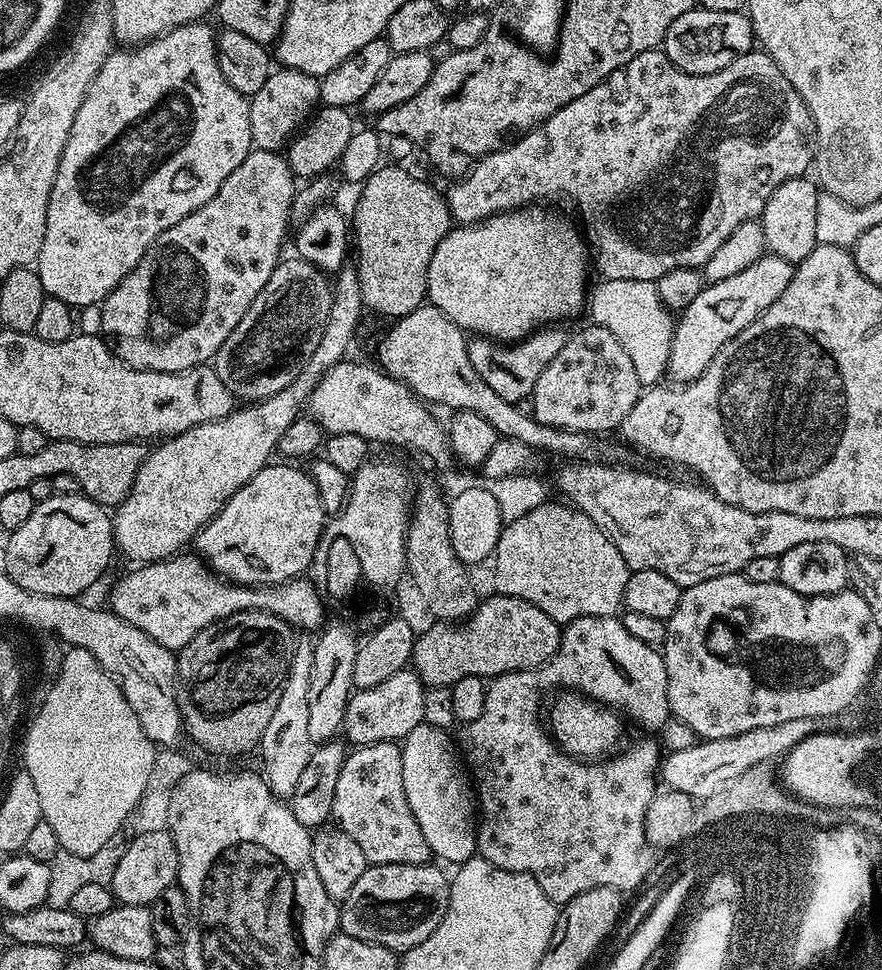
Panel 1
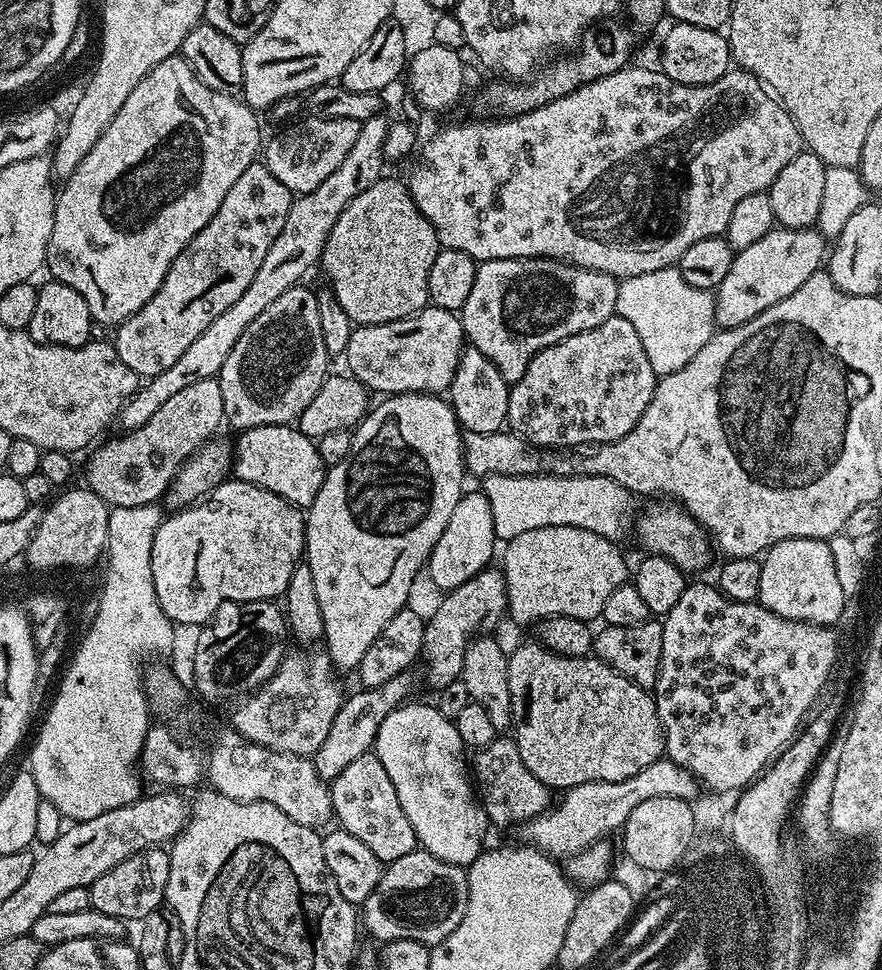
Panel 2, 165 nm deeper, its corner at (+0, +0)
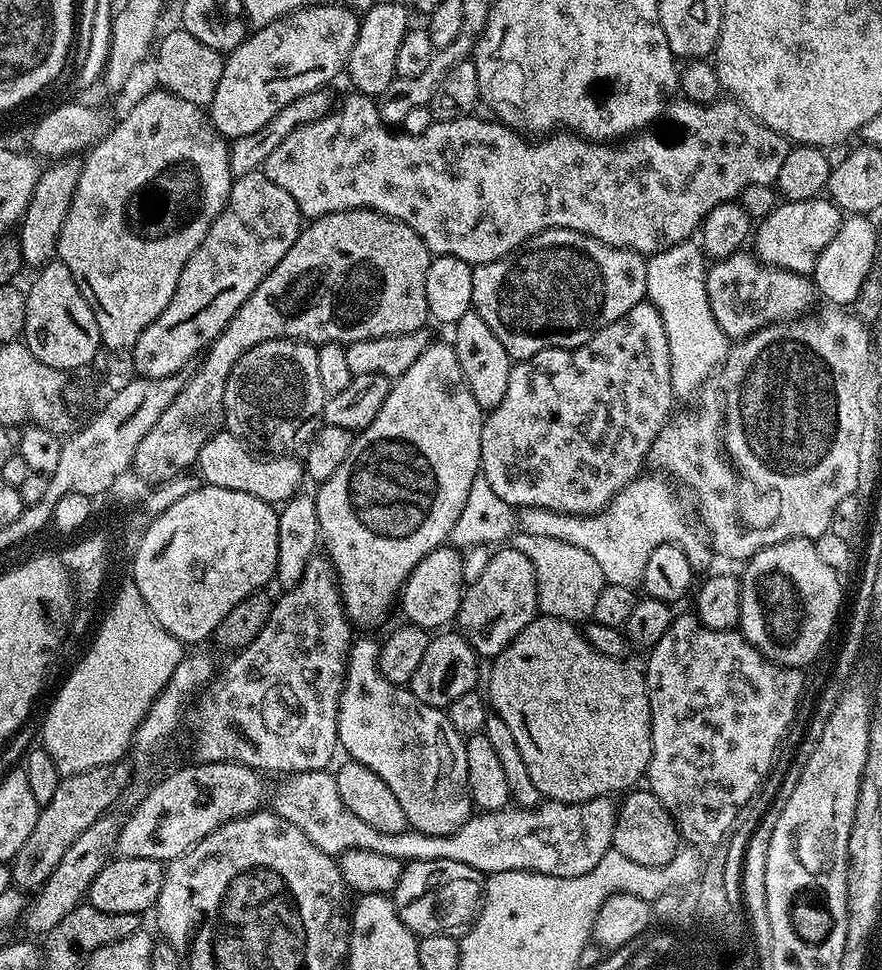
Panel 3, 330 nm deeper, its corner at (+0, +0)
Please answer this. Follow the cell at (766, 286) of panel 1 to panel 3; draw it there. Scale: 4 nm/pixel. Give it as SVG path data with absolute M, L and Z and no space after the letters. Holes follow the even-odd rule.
M823 195L809 200L784 200L777 203L769 216L764 217L755 225L755 255L765 264L797 272L798 275L807 277L814 270L822 250L830 246L830 238L838 234L840 225L845 219L845 213L841 212L840 207Z

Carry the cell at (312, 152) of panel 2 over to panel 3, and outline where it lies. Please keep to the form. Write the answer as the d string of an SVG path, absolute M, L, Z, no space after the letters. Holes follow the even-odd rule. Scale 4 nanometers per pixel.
M353 91L351 95L345 98L341 108L340 105L333 107L332 111L322 118L306 126L298 126L290 134L286 134L278 150L274 150L274 154L270 154L270 158L266 158L262 166L266 178L270 178L270 182L278 182L278 186L282 186L282 190L286 190L290 198L294 198L301 217L315 218L335 212L349 212L355 208L372 208L375 212L382 212L385 216L410 226L410 230L414 230L418 238L426 242L429 252L438 256L462 258L462 262L473 266L501 260L506 254L510 254L514 249L525 244L531 236L536 236L539 232L545 232L551 228L574 230L578 234L598 238L598 242L606 242L615 248L629 248L641 254L664 251L676 243L687 241L704 223L706 214L714 210L714 206L724 204L728 200L736 200L746 186L775 185L778 170L782 170L782 162L786 162L786 154L790 147L790 141L785 136L781 136L780 133L770 130L765 124L755 120L742 105L731 98L714 100L711 104L699 104L683 98L673 99L666 108L666 119L663 121L665 133L645 130L613 146L608 142L585 140L584 137L567 130L557 130L543 138L533 139L536 141L531 144L528 141L531 139L525 138L516 129L509 128L508 125L501 124L492 118L479 120L479 115L476 114L463 116L457 120L435 121L422 134L412 136L403 130L390 130L389 125L385 124L380 117L380 112L376 108L376 100L373 97L365 96L363 92L357 91Z

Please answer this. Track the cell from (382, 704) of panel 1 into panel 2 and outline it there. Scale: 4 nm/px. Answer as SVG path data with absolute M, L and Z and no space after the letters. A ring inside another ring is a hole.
M489 566L478 573L470 582L462 582L462 586L451 589L448 596L427 617L424 626L423 663L428 663L426 684L432 690L442 686L450 686L450 682L460 679L462 658L466 658L468 645L477 634L492 634L497 630L500 619L505 619L508 611L508 587L504 581L503 571Z

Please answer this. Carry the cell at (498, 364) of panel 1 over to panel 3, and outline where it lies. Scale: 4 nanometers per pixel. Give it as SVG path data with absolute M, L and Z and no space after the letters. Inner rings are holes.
M551 228L545 232L539 232L536 236L531 236L525 244L520 245L510 254L506 254L501 260L477 264L473 267L472 308L478 314L482 314L483 320L486 321L486 326L490 326L490 330L494 330L494 338L498 338L498 342L502 342L502 346L506 346L506 350L511 354L513 361L528 360L534 354L551 348L577 348L585 344L590 338L594 338L594 334L598 334L598 330L602 330L606 326L610 326L610 322L622 318L622 314L629 312L634 305L641 303L647 297L647 265L648 261L641 253L629 248L615 248L606 242L598 242L598 238L590 238L586 234L578 234L574 230Z

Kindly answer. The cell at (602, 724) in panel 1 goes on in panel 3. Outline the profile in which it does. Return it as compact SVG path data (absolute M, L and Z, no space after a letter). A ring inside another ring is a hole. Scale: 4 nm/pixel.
M543 614L537 615L525 628L516 635L506 646L506 650L494 657L491 661L492 673L488 676L488 692L486 700L491 711L510 726L514 734L514 742L518 742L518 750L522 754L522 762L526 762L526 770L534 786L538 786L541 797L567 804L577 804L593 800L599 796L611 797L612 792L627 793L635 789L636 784L645 779L648 763L652 757L652 715L650 714L650 698L648 697L648 682L643 671L640 672L634 665L628 664L627 659L615 660L606 654L598 654L596 647L584 637L583 631L573 621L554 618Z

